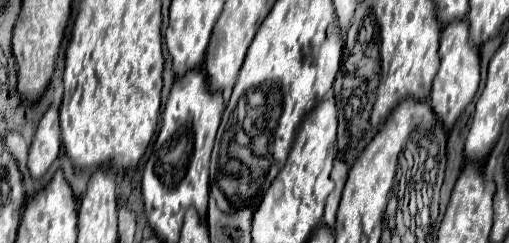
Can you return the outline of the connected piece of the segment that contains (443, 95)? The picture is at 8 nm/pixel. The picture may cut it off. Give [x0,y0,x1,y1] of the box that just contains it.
[431,19,479,129]

